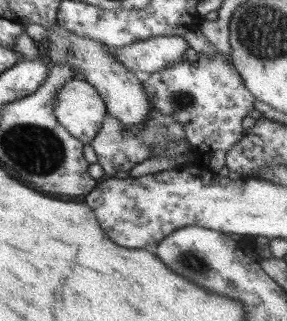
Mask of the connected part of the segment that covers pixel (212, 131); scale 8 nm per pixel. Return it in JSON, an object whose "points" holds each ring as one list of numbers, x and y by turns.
{"points":[[217,49,211,55,198,53,197,63,189,60,181,60,169,67,155,73,150,73,142,79,145,93,149,96,151,109,157,109,159,113,173,116,181,123,186,130,186,141,195,149,201,152,207,151,229,151,243,137,242,121,248,117,249,112,254,108,256,97,245,87,241,75,233,66,233,61,223,57]]}

